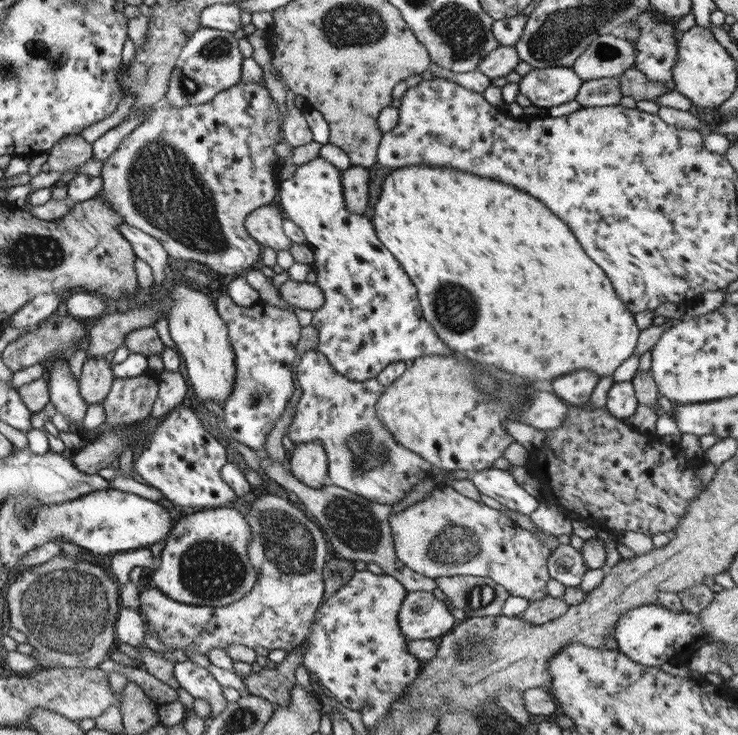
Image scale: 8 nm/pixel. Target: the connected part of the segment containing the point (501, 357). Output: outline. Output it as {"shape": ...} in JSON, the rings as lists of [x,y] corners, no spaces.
{"shape":[[[414,165],[395,168],[383,180],[371,221],[381,243],[396,258],[416,286],[424,319],[450,349],[470,361],[484,364],[488,368],[504,368],[524,377],[529,384],[530,381],[553,380],[557,376],[580,369],[591,370],[599,374],[599,378],[606,377],[612,375],[615,369],[635,352],[640,332],[635,316],[616,295],[604,270],[584,253],[576,235],[561,218],[543,202],[511,184],[450,167]]]}

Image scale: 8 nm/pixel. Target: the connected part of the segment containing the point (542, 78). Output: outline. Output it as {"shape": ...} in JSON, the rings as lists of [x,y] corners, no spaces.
{"shape":[[[568,67],[533,69],[518,83],[520,94],[547,110],[574,100],[582,85],[583,80]]]}

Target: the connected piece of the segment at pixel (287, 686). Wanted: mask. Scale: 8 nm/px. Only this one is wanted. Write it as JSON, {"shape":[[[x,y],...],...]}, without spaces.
{"shape":[[[306,640],[289,651],[276,668],[262,668],[260,671],[249,672],[242,677],[245,690],[250,695],[261,696],[273,702],[276,707],[285,707],[291,699],[291,688],[296,683],[294,672],[298,666],[303,665],[305,648],[307,648]]]}

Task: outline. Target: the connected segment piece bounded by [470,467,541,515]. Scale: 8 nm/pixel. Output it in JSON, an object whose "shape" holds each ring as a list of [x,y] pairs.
{"shape":[[[490,467],[473,472],[470,479],[481,494],[494,498],[510,510],[529,515],[539,507],[541,500],[524,490],[510,471]]]}

